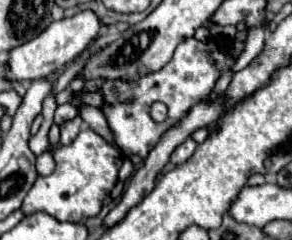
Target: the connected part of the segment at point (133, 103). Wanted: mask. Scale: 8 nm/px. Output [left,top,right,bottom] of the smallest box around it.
[101,38,233,158]

